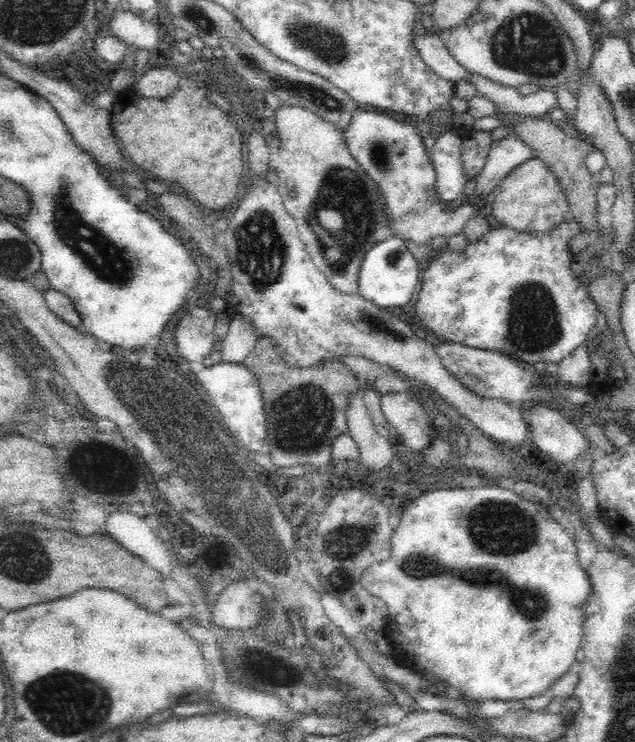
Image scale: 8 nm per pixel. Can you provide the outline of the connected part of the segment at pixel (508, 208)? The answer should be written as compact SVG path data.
M530 157L513 168L496 188L490 212L491 225L506 227L522 234L546 234L566 220L570 201L556 173L538 157Z

